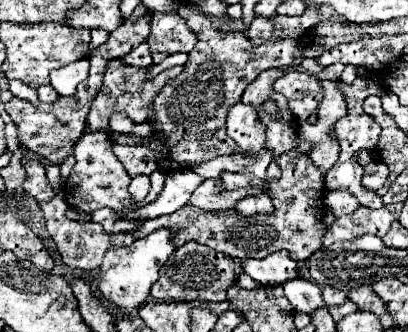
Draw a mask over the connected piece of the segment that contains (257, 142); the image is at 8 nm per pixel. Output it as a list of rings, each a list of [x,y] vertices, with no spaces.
[[[236,102],[228,110],[226,128],[228,128],[228,136],[240,146],[242,152],[254,154],[264,146],[266,126],[262,124],[256,108],[248,104]]]

